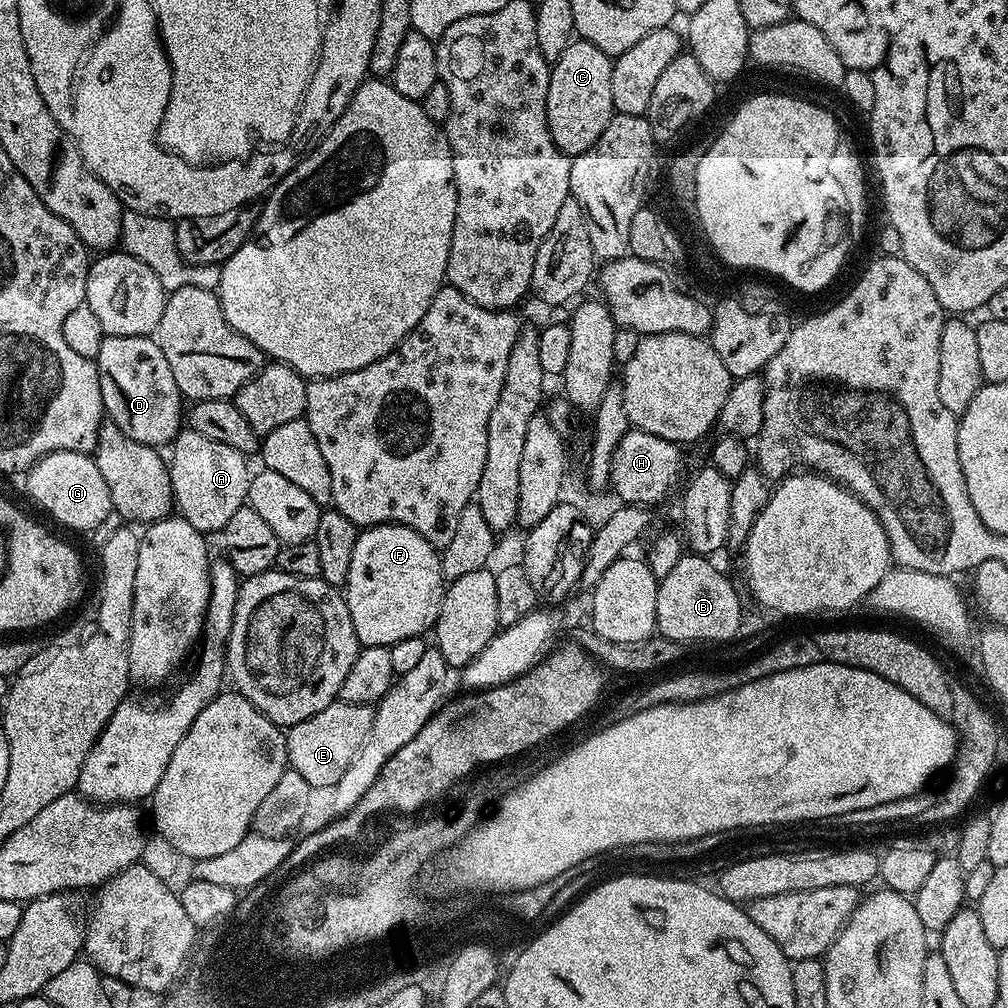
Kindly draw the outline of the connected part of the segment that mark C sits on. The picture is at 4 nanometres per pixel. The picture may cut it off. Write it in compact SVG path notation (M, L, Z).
M576 38L562 50L562 54L551 65L546 90L546 118L550 126L553 142L567 156L577 156L606 130L612 121L614 109L610 98L610 74L613 57L607 56L598 46Z

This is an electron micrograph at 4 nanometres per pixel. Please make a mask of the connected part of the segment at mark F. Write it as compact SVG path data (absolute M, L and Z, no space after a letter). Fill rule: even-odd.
M376 524L373 528L363 529L357 535L356 541L354 542L354 558L350 558L350 574L348 575L346 585L348 609L350 610L350 618L354 622L354 634L358 638L358 642L366 648L387 648L393 644L402 642L402 638L424 636L427 633L427 628L429 631L436 627L436 619L442 606L445 587L446 581L440 569L440 552L429 540L422 538L422 534L418 534L412 528L407 528L404 524Z

